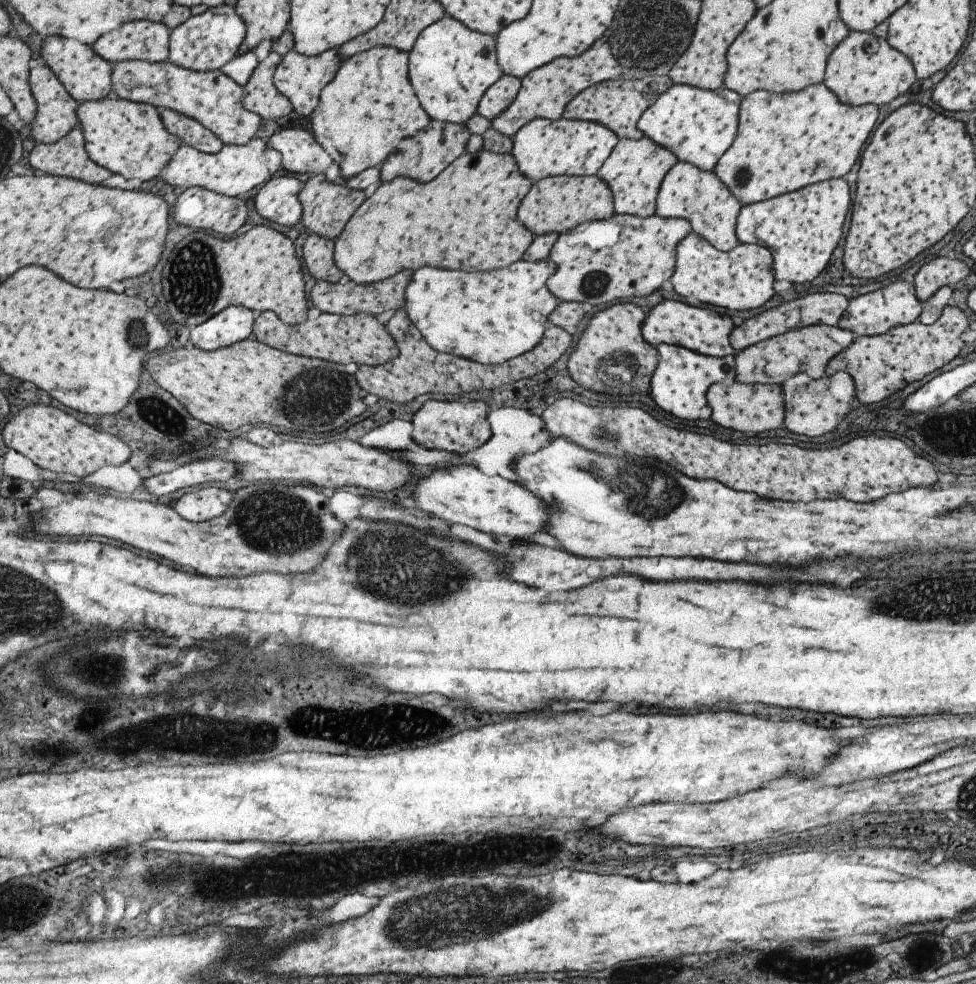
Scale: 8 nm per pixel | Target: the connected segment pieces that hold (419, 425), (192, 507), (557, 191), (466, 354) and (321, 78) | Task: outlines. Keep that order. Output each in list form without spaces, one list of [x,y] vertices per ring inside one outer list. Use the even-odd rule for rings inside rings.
[[[427,400],[413,416],[411,416],[411,442],[417,442],[425,448],[447,451],[449,453],[467,453],[485,444],[489,440],[489,424],[485,418],[488,414],[487,404],[481,401],[437,402]]]
[[[205,486],[185,492],[179,500],[172,503],[173,509],[181,518],[191,522],[203,522],[218,517],[231,504],[232,492]]]
[[[560,175],[533,183],[519,202],[516,218],[533,236],[546,233],[559,235],[585,222],[605,220],[614,213],[611,191],[598,176]]]
[[[520,259],[503,270],[491,272],[459,272],[427,266],[413,272],[405,288],[402,309],[425,338],[425,344],[435,352],[456,355],[481,365],[497,365],[532,350],[541,340],[547,316],[559,304],[545,284],[554,271],[555,266],[548,259],[538,262]]]
[[[294,49],[289,50],[279,60],[279,64],[273,70],[273,86],[299,116],[310,116],[318,104],[319,92],[326,86],[340,68],[342,59],[337,54],[337,49],[325,50],[316,56],[304,56]]]

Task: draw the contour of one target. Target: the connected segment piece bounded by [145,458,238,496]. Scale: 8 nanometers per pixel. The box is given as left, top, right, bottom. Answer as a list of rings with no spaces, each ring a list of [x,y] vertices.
[[[207,458],[207,460],[195,460],[177,466],[175,470],[166,474],[159,474],[151,480],[147,480],[145,488],[153,492],[155,496],[165,496],[175,490],[183,490],[189,486],[199,486],[205,482],[223,482],[237,475],[235,464],[229,460],[219,458]]]

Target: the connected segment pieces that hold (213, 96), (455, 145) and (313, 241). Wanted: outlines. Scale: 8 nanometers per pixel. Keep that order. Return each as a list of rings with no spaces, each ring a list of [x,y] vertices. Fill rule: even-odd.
[[[127,60],[113,64],[114,92],[119,99],[169,109],[186,115],[205,126],[223,145],[243,145],[249,142],[261,124],[257,114],[243,110],[243,87],[237,86],[219,71],[191,71],[167,61]]]
[[[430,119],[423,130],[419,130],[414,136],[405,138],[385,158],[381,164],[381,182],[394,180],[397,176],[413,178],[417,182],[429,182],[433,180],[447,164],[451,164],[455,158],[465,153],[465,144],[470,136],[469,130],[464,124],[445,123]]]
[[[309,233],[301,252],[303,264],[315,281],[337,283],[344,280],[333,264],[333,240]]]

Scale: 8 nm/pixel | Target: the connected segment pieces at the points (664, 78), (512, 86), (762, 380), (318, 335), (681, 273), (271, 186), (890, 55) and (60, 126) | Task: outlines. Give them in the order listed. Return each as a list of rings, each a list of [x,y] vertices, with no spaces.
[[[655,75],[635,80],[611,79],[601,81],[579,92],[566,106],[562,118],[602,124],[612,130],[618,139],[640,139],[644,136],[636,127],[641,113],[672,85],[667,75]]]
[[[502,75],[483,92],[483,96],[481,96],[481,100],[479,100],[475,112],[481,118],[491,121],[511,104],[511,100],[515,98],[519,86],[519,78]]]
[[[807,325],[759,341],[734,353],[734,380],[743,384],[780,385],[797,373],[808,374],[812,379],[825,376],[824,368],[836,354],[847,348],[855,335],[850,330],[829,325]]]
[[[270,311],[255,315],[251,332],[255,340],[281,352],[301,357],[315,358],[335,364],[376,366],[395,358],[398,348],[376,318],[369,314],[350,316],[321,313],[317,318],[305,320],[295,326],[285,325]]]
[[[690,230],[675,247],[670,282],[672,290],[681,298],[693,298],[707,306],[753,310],[775,294],[771,287],[773,281],[771,251],[764,246],[738,242],[731,250],[719,251]]]
[[[274,176],[259,188],[253,204],[261,218],[278,225],[293,226],[301,218],[297,198],[302,184],[293,176]]]
[[[849,31],[831,51],[825,65],[823,84],[846,105],[887,104],[918,84],[912,64],[898,50],[891,48],[884,38],[873,34]]]
[[[38,62],[31,70],[31,90],[38,103],[38,118],[30,125],[31,135],[36,144],[51,144],[59,142],[61,138],[67,137],[71,130],[78,128],[78,109],[81,102],[77,102],[70,91],[63,86],[49,66]]]

